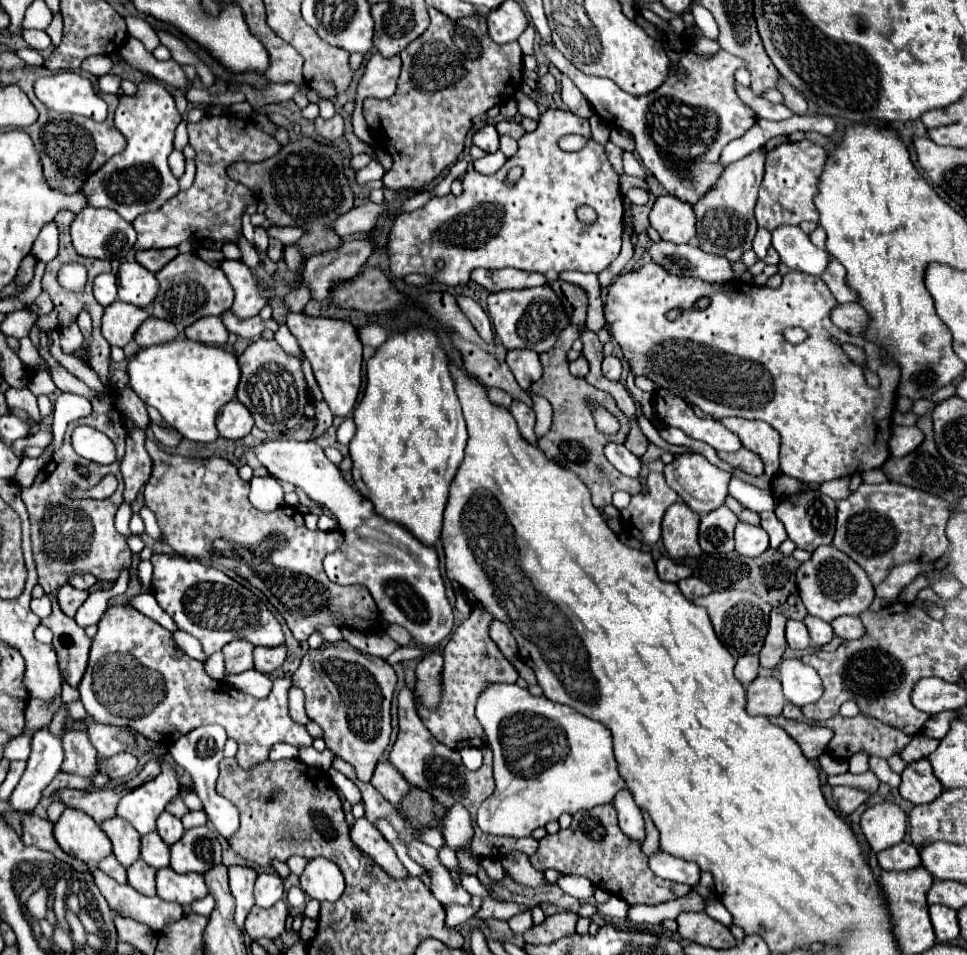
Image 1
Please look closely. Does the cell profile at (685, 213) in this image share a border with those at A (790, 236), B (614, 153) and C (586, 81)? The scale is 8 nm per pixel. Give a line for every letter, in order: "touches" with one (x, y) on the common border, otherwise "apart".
A: apart
B: apart
C: touches (678, 199)

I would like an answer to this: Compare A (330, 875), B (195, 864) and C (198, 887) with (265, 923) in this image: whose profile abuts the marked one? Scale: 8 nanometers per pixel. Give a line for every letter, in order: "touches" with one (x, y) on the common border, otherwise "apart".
A: apart
B: apart
C: apart

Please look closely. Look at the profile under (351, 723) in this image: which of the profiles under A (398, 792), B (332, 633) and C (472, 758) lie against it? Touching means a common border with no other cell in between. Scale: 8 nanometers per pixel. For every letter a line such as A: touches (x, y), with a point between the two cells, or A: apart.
A: touches (373, 771)
B: touches (335, 642)
C: apart

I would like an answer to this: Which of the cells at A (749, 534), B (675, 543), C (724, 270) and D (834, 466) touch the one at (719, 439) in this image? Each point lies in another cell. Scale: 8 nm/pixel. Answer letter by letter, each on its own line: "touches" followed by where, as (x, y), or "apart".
A: apart
B: apart
C: apart
D: touches (689, 404)

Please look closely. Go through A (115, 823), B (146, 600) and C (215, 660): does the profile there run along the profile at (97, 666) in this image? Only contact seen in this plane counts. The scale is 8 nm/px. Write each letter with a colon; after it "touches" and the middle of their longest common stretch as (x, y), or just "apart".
A: apart
B: touches (150, 618)
C: touches (210, 675)

